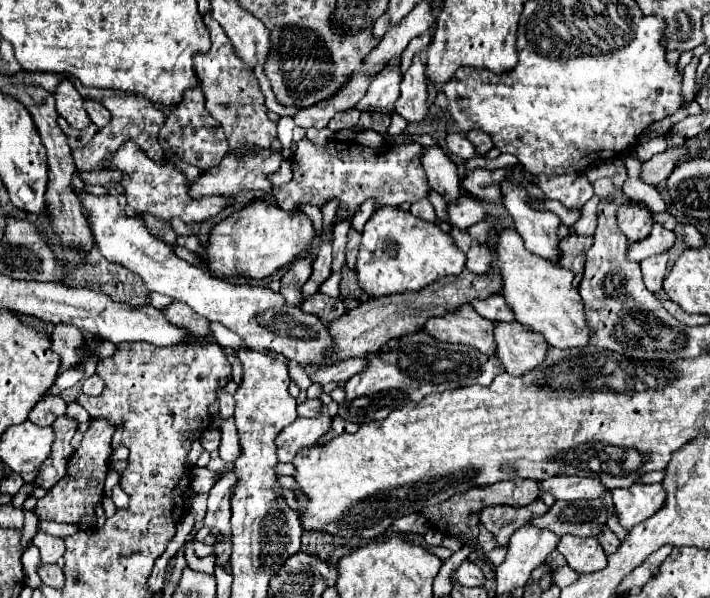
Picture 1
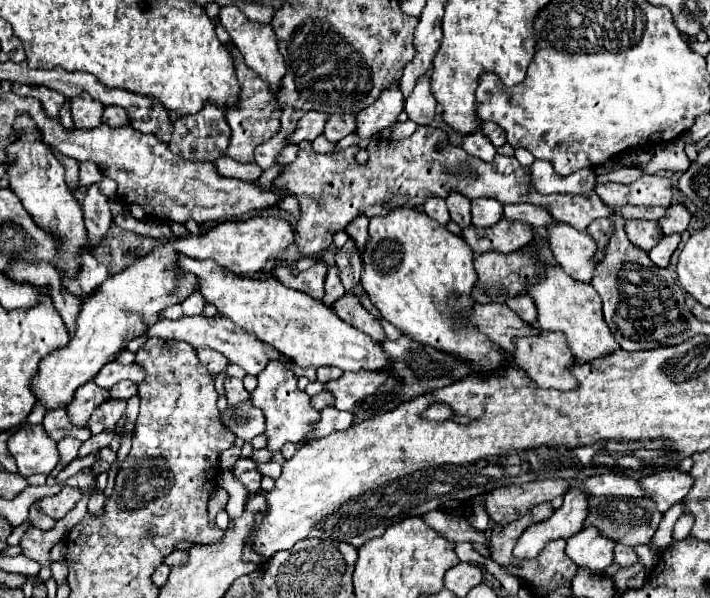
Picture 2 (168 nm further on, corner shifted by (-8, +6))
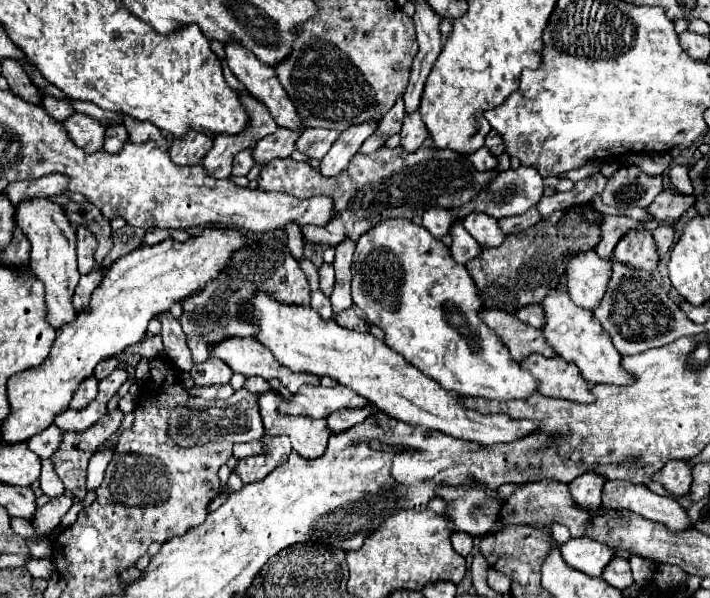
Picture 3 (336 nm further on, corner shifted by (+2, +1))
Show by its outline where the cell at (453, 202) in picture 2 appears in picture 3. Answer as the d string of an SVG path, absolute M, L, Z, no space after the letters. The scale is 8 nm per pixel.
M456 223L452 229L450 229L450 235L452 235L452 247L450 247L450 255L456 263L462 263L466 265L468 261L480 257L482 249L480 245L476 245L476 241L470 237L470 233L460 225Z

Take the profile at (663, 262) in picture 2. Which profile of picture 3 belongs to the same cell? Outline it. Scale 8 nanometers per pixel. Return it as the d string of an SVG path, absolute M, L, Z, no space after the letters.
M660 225L652 231L652 237L658 245L658 253L660 253L660 259L670 251L670 247L674 245L674 229L670 225Z

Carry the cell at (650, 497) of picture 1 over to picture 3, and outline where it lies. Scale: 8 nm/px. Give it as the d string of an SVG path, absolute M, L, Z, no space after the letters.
M668 461L658 473L654 473L654 481L662 483L674 497L686 495L692 485L692 461Z

